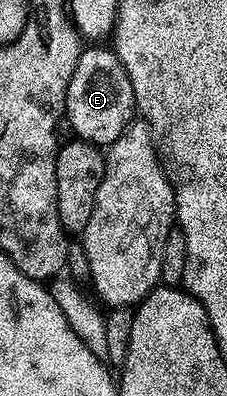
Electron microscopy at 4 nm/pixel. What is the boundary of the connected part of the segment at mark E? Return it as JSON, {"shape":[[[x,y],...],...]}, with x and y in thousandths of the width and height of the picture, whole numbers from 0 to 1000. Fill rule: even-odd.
{"shape":[[[361,121],[348,149],[330,159],[330,179],[313,189],[313,210],[286,242],[286,283],[295,316],[326,326],[352,354],[396,366],[476,371],[590,303],[604,263],[577,220],[577,199],[542,169],[542,159],[493,121]]]}

